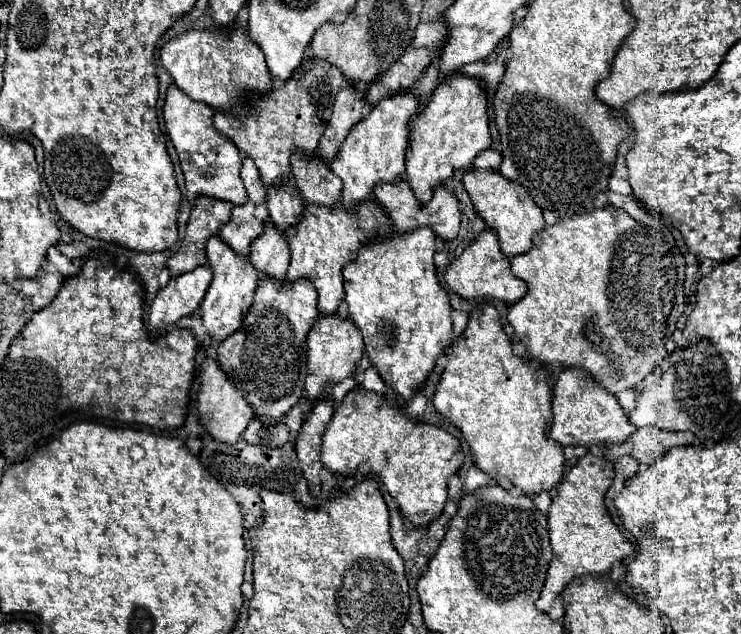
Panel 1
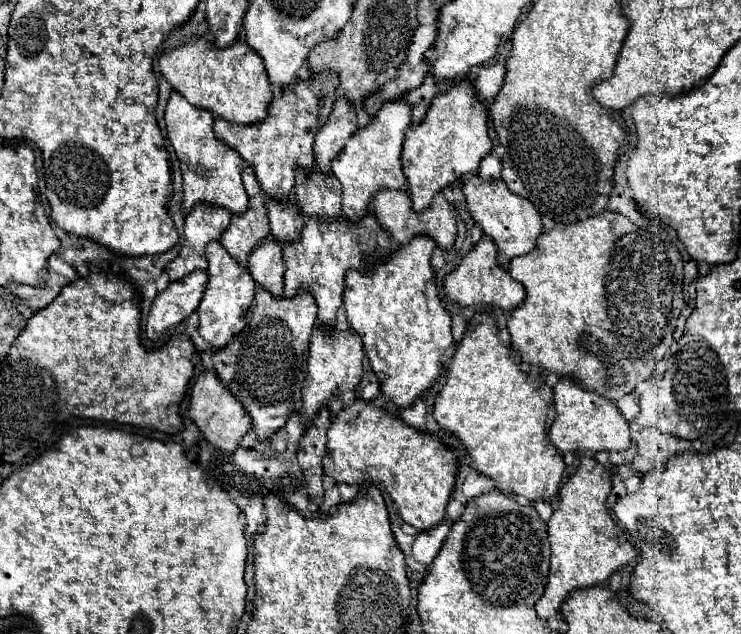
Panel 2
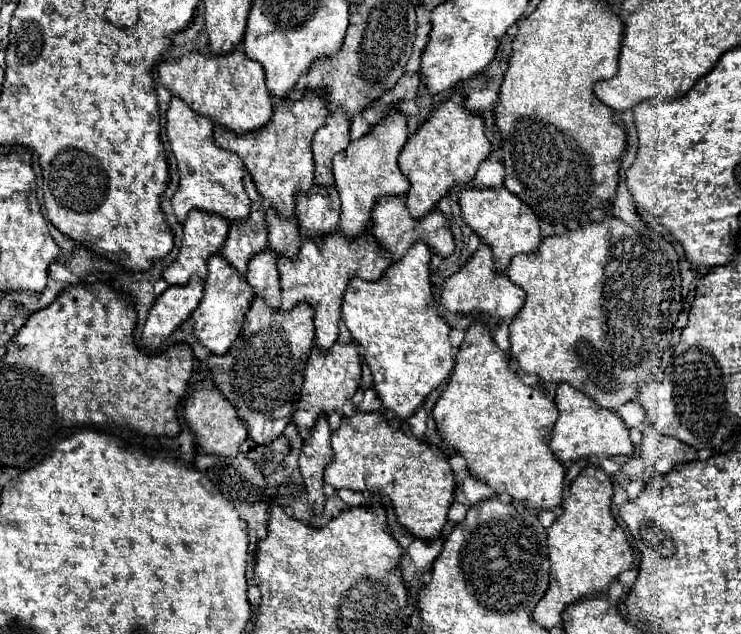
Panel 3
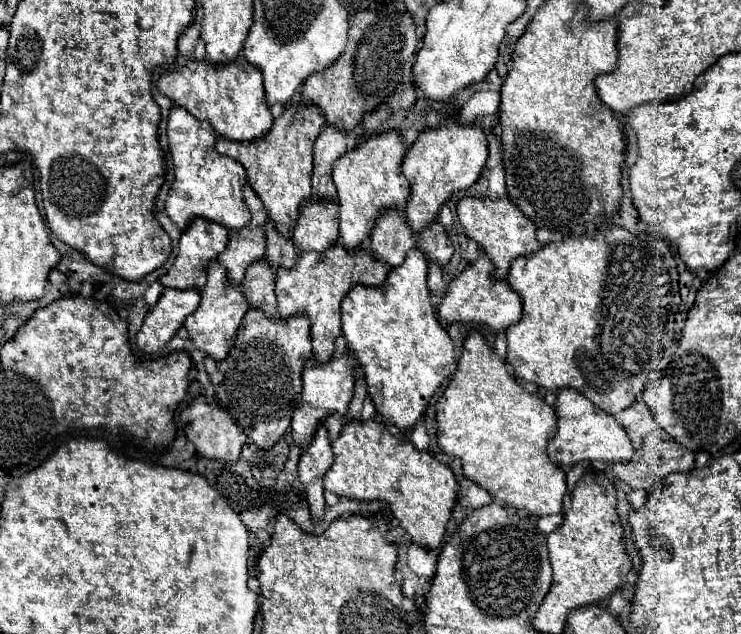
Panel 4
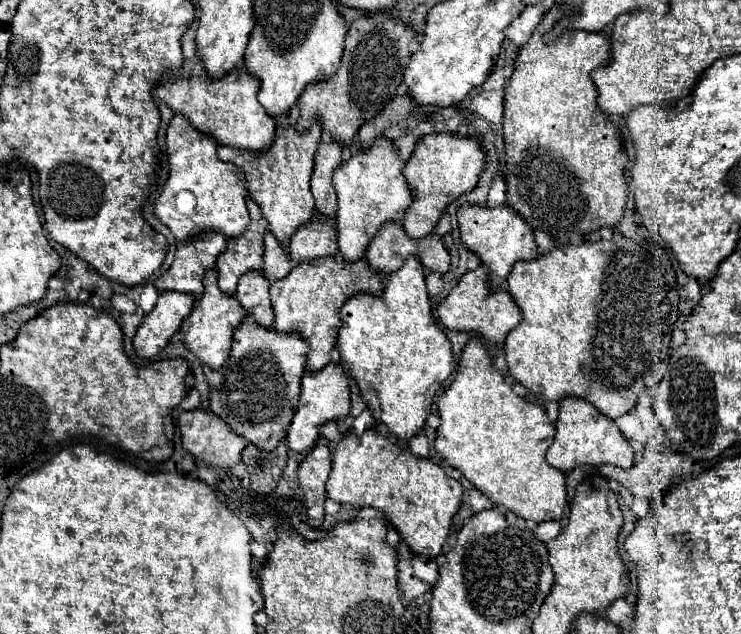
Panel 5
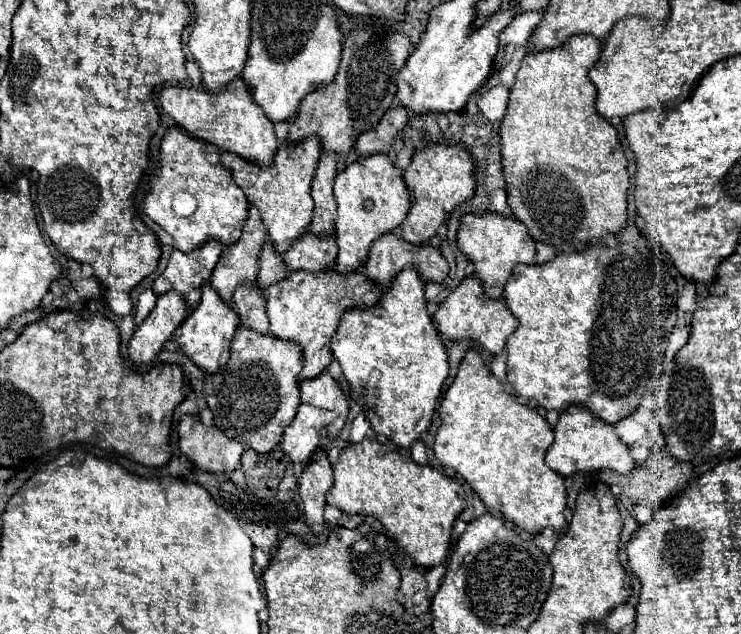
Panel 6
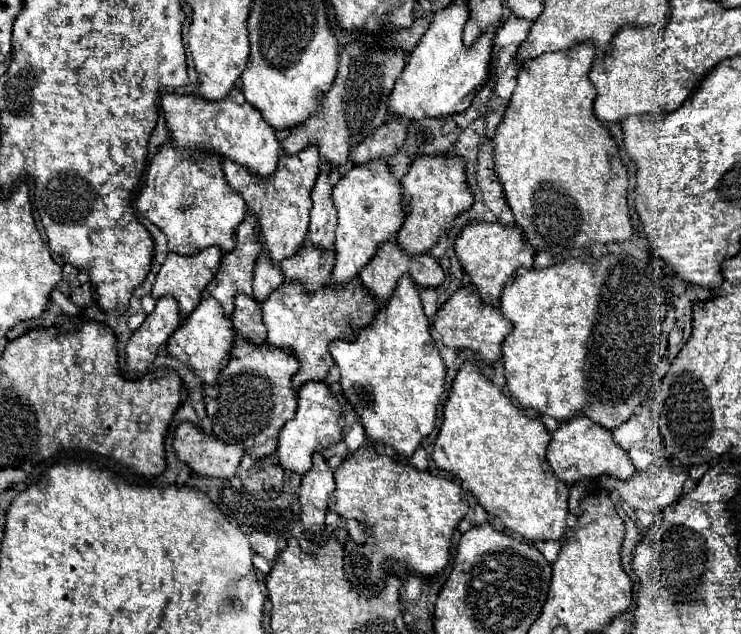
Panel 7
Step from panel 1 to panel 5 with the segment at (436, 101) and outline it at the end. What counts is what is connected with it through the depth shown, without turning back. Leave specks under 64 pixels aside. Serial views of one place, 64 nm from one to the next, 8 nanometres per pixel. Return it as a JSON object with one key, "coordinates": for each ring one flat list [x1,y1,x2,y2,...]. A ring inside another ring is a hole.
{"coordinates":[[432,134,432,136,426,136,422,142,418,142,410,160,404,166,404,178,406,178,406,182,410,186,410,192,412,192,412,204,410,204,410,208,408,208,408,212,404,214,404,220,402,220,404,232,410,238,424,238,424,236,432,234,438,220,446,212,446,208,458,196,466,194,466,192,472,192,476,188,476,182,478,182,482,170,484,170,484,152,480,150,480,144,478,144,476,138,470,138,470,136,458,138,454,134]]}

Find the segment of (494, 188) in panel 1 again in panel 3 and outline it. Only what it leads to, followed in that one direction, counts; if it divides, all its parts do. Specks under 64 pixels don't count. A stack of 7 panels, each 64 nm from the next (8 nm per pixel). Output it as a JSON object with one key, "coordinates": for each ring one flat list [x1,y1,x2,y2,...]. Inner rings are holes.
{"coordinates":[[466,186,466,190,460,192,460,210,464,222,472,228,472,232,478,234,484,244,490,246,494,256,494,266,500,274,506,274,506,268,514,256,536,252,542,242,536,216,532,214,532,210,528,210,524,202,520,202,506,188,488,190,488,188]]}

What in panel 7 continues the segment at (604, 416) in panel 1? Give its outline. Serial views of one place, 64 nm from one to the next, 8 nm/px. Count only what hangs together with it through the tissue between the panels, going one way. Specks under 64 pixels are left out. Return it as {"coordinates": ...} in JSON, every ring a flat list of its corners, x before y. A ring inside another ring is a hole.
{"coordinates":[[576,416,568,420,566,424,558,426,558,430,552,434,552,442,548,446,546,460,552,466,556,478,568,486,578,484,582,480,592,480,602,474,614,476,618,480,628,480,636,472,628,454,612,442,612,432,604,430,602,426,596,426,586,416]]}

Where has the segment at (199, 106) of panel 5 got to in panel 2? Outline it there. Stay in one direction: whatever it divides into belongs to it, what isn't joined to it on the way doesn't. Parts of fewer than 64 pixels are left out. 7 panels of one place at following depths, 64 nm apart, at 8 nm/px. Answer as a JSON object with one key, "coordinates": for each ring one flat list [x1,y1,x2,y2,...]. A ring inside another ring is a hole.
{"coordinates":[[200,38,192,44,164,52,158,66,172,90,182,94,192,106,212,112,214,118,246,126,268,116,274,92,260,56,252,52,244,40,238,40,228,48,218,48,206,38]]}

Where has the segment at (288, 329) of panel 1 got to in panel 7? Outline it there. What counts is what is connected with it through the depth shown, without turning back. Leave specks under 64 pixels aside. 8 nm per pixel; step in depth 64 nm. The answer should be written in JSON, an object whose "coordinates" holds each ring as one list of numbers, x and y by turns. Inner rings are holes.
{"coordinates":[[236,338,228,366,220,372,216,386,204,386,204,404,212,420,212,436,226,444,238,444,252,458,274,454,280,428,294,418,296,394,288,386,290,376,296,374,296,358,288,358,284,350,268,350,268,344,252,346]]}

